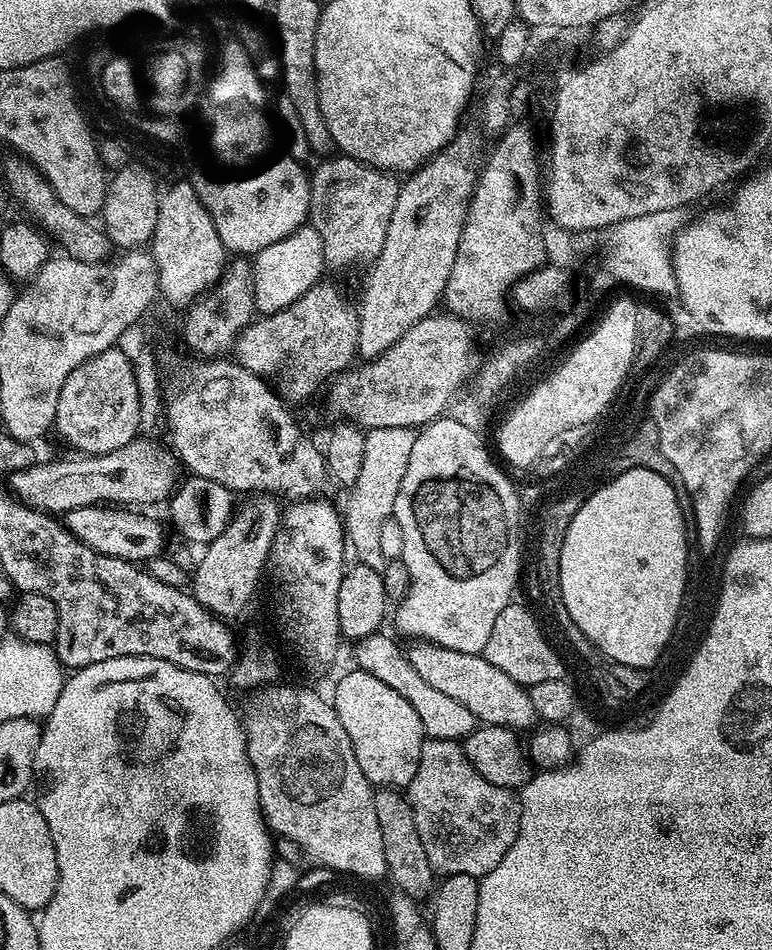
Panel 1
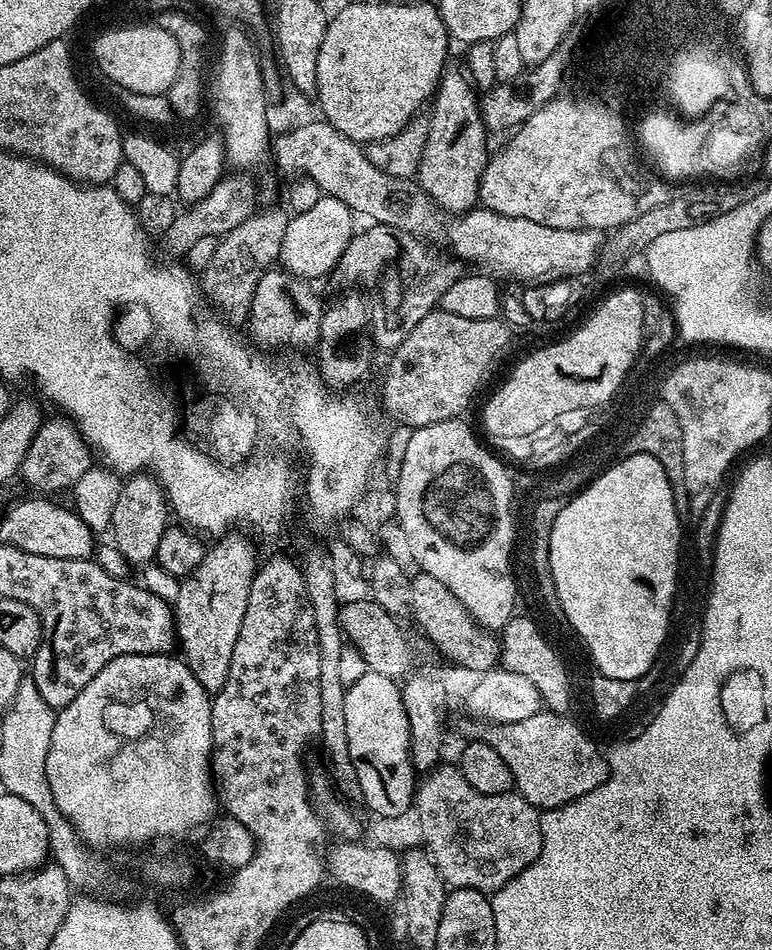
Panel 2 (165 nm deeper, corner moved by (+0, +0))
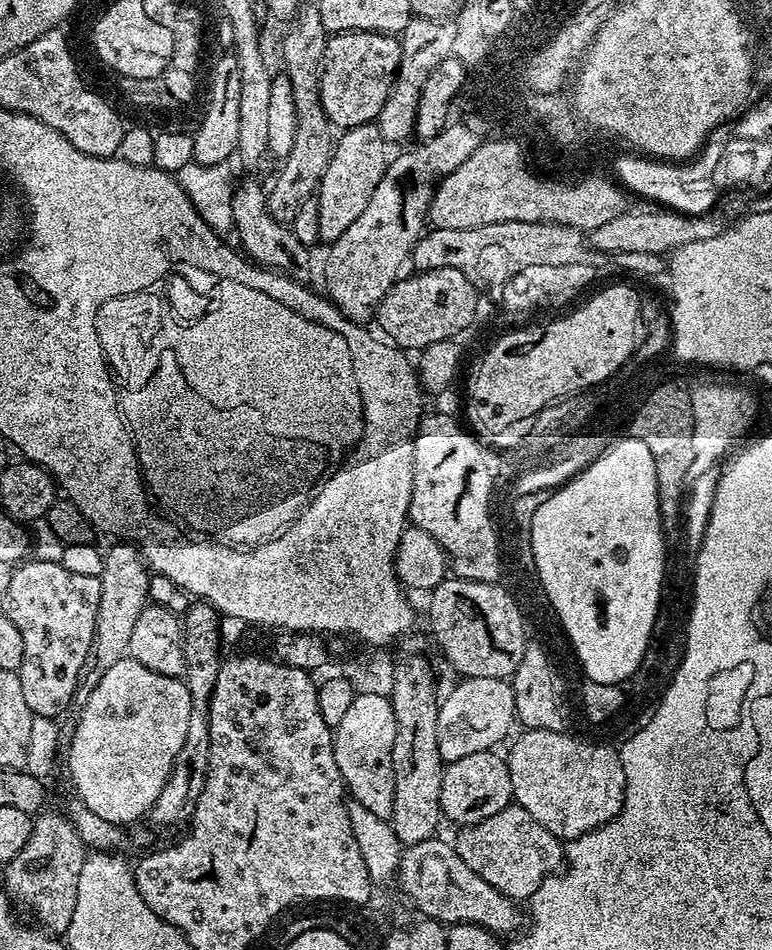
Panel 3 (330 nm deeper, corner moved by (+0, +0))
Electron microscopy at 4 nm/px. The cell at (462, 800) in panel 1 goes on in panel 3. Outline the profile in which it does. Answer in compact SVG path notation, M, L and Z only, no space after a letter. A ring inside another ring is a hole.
M515 802L482 822L461 827L459 832L454 847L466 866L470 866L478 878L486 878L494 890L517 902L532 897L547 876L561 871L566 860L566 848L560 839L550 834L546 826L534 822L534 818Z

